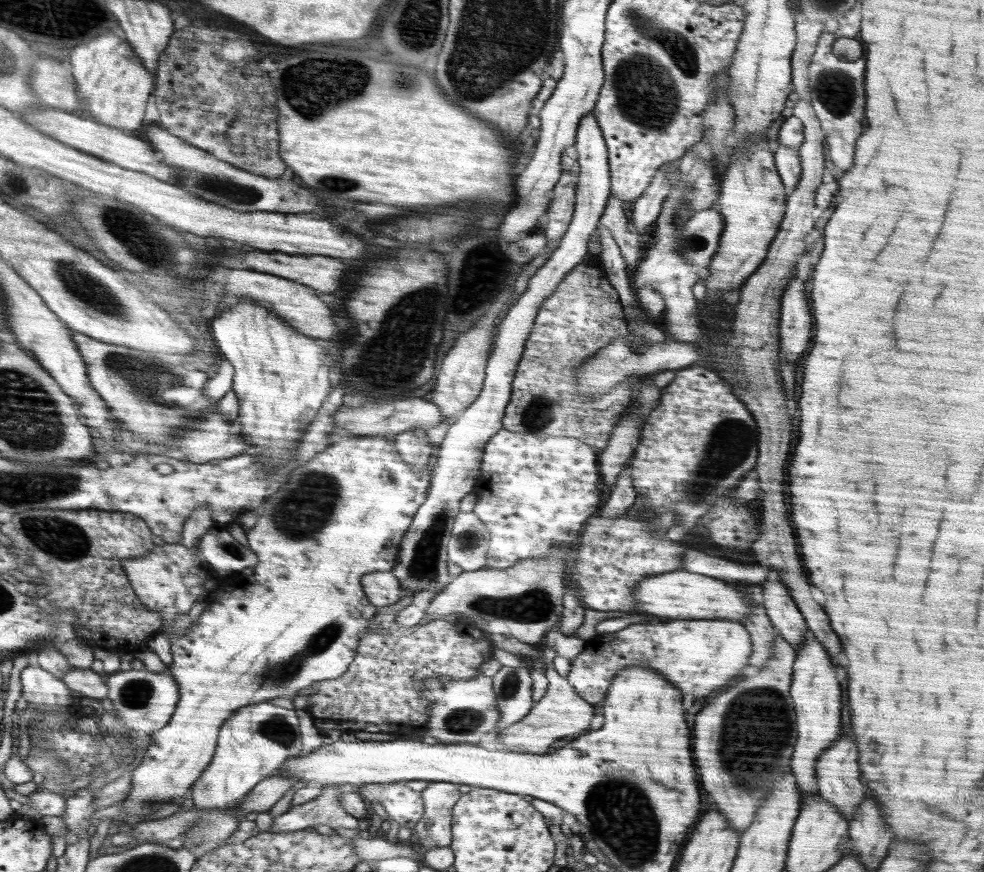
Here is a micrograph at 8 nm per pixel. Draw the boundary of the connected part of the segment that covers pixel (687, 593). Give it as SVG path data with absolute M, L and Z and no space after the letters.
M670 572L658 574L641 580L634 590L636 613L654 614L660 618L726 618L734 622L742 622L742 618L750 616L750 602L744 592L728 586L718 578L708 578L702 574L690 572Z

